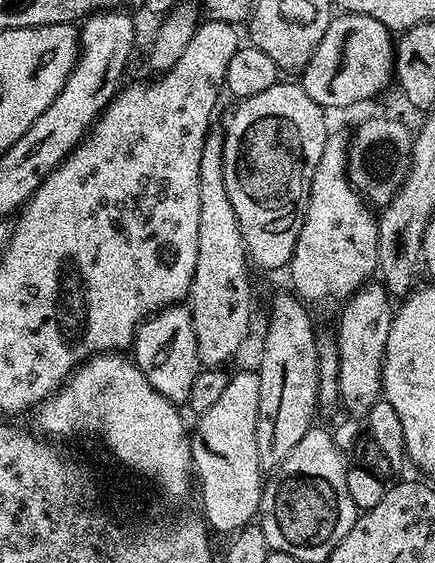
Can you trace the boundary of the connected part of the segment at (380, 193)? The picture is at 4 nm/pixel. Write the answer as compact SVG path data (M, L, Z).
M372 116L369 120L362 121L357 126L356 133L350 136L348 181L369 205L383 206L396 197L401 184L408 177L413 139L413 129L408 129L402 121L391 120L388 116Z

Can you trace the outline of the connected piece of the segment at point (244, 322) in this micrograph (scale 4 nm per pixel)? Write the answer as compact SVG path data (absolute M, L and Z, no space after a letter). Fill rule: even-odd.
M210 130L204 139L202 146L202 159L198 161L198 266L194 268L194 278L186 297L186 303L192 309L192 321L194 322L194 338L198 342L198 358L204 368L218 368L227 365L227 360L232 360L240 352L244 339L248 336L248 327L252 324L252 278L248 274L250 261L248 252L244 249L244 235L238 226L238 218L234 214L234 206L230 206L230 194L226 194L226 174L224 173L224 132Z

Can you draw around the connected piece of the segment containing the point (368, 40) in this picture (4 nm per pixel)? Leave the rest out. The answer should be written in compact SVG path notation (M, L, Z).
M345 12L333 15L330 26L326 26L326 34L322 34L322 42L314 50L310 62L302 73L302 86L314 102L318 102L325 110L331 108L352 108L363 100L372 100L384 87L394 80L394 36L382 22L370 18L366 14Z

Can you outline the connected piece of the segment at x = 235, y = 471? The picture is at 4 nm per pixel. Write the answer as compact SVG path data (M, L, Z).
M259 371L235 372L228 377L226 390L218 394L218 402L214 406L203 409L199 413L200 421L196 424L196 432L191 433L192 467L195 479L200 480L200 496L204 499L203 519L213 533L228 532L235 534L247 524L257 519L260 511L260 494L262 491L262 473L258 462L258 446L254 439L254 426L258 418L258 382Z

